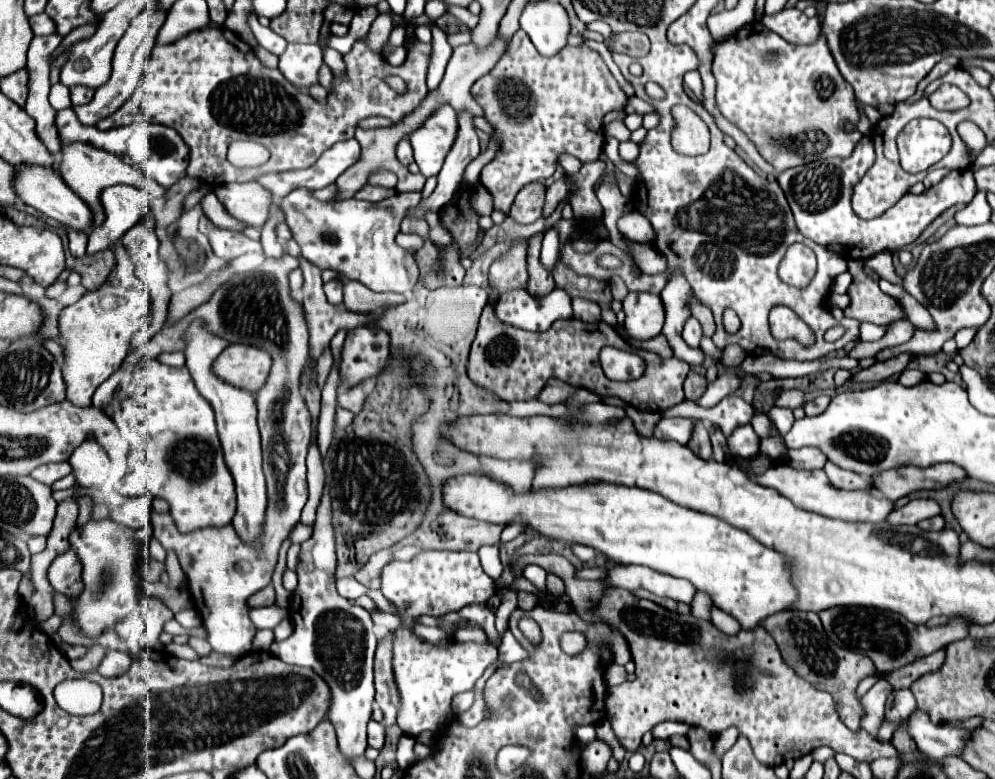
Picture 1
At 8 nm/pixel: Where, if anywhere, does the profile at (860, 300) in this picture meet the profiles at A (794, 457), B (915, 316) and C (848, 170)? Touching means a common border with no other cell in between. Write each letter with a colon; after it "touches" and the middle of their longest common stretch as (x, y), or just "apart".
A: apart
B: touches (904, 310)
C: touches (855, 258)

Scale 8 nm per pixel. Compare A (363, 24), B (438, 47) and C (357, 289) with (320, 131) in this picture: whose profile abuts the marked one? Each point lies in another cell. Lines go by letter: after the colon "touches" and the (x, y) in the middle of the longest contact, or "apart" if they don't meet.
A: touches (352, 46)
B: touches (427, 67)
C: apart

